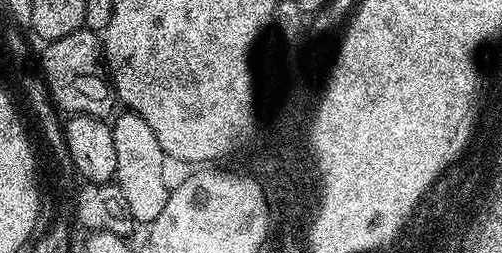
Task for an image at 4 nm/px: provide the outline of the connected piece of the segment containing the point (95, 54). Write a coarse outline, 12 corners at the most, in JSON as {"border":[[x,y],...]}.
{"border":[[84,28],[42,48],[64,115],[106,119],[117,95],[101,38]]}

